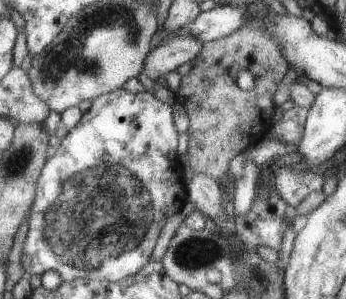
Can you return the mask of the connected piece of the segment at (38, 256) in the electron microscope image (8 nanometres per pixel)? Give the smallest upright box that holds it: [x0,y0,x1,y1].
[20,88,189,282]

